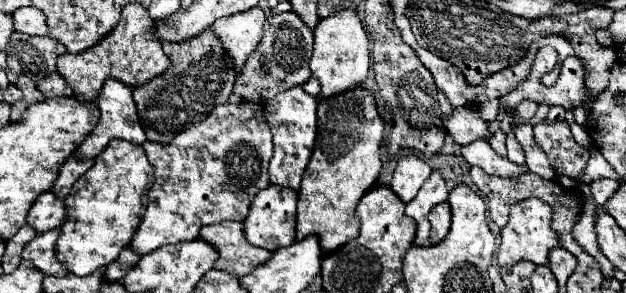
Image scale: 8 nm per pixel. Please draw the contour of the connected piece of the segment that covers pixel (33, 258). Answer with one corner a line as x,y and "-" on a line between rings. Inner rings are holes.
53,229
51,233
35,235
27,247
23,249
21,257
27,259
35,269
39,269
45,275
53,277
65,277
67,269
63,269
63,263
55,261
55,241
59,237
59,229

